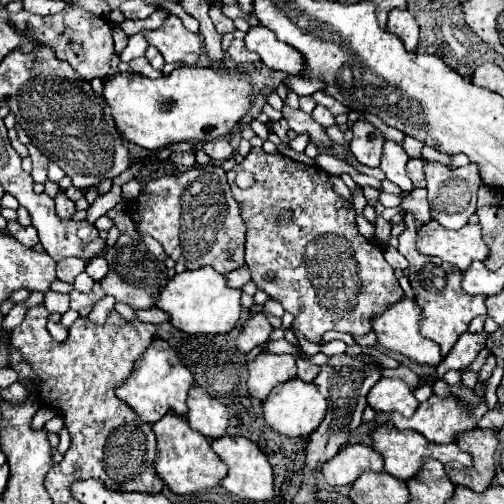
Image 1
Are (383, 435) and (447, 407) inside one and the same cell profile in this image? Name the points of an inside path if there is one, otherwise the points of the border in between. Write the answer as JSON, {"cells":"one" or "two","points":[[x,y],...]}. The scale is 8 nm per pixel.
{"cells":"two","points":[[388,423],[391,427],[401,431],[410,429],[420,432],[431,443],[449,444],[455,441]]}

